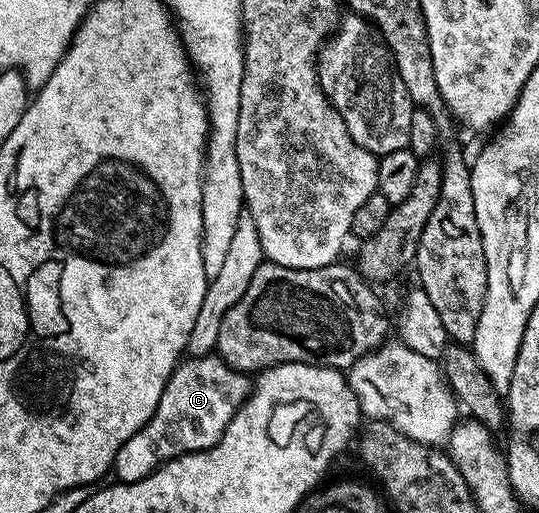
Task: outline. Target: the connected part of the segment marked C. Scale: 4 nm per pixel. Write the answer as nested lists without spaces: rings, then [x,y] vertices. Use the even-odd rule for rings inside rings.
[[[207,356],[187,357],[172,372],[156,412],[116,452],[112,474],[118,482],[138,482],[164,462],[171,462],[181,454],[197,450],[211,450],[222,439],[232,416],[250,397],[252,382],[243,371],[234,370],[223,358]]]

